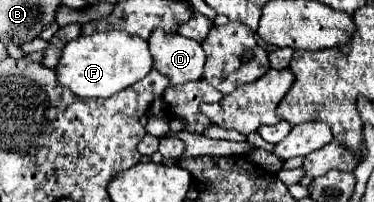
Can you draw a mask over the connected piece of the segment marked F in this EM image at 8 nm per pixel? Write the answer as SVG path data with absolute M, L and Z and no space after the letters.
M102 31L64 45L58 65L54 67L58 83L68 87L76 97L112 97L114 93L134 85L152 69L152 55L148 43L124 31Z

